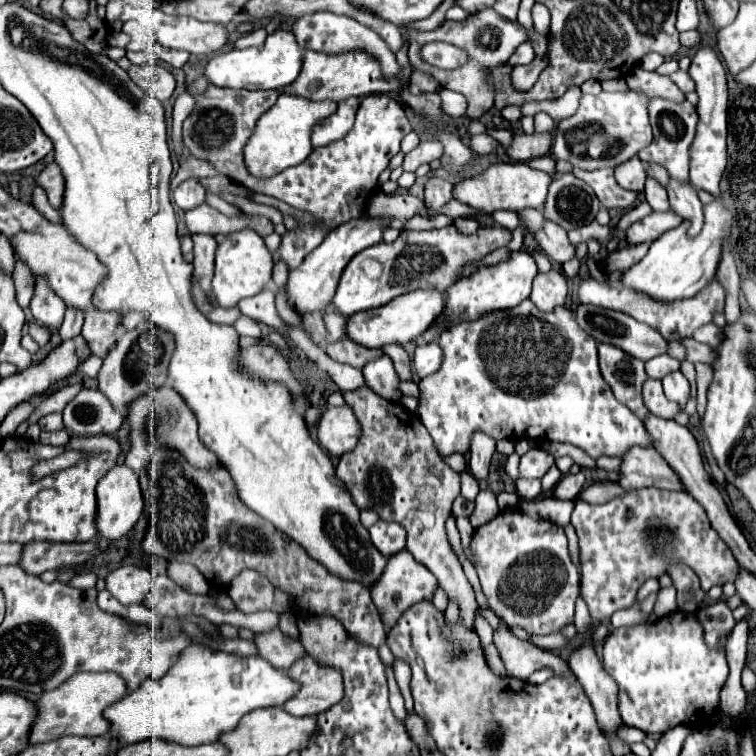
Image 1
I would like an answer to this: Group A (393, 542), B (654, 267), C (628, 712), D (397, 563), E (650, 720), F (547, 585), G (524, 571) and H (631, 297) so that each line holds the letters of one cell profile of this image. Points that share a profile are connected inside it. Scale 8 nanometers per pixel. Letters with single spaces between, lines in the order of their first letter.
A
B
C E
D
F G
H

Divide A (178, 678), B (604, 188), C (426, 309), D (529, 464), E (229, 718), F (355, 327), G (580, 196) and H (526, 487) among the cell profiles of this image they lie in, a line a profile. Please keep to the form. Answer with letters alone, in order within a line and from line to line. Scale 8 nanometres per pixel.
A E
B
C F
D
G
H

